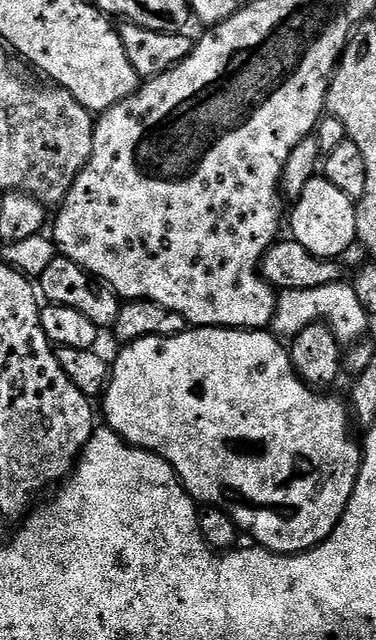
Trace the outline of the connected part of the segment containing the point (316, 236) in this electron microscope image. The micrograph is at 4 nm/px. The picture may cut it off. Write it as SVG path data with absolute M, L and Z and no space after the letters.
M315 178L306 183L302 194L294 200L296 209L291 209L290 224L292 220L291 239L297 240L310 254L318 258L335 260L343 257L343 252L351 244L357 243L356 238L356 204L338 186L328 180Z

